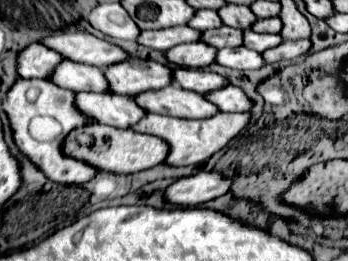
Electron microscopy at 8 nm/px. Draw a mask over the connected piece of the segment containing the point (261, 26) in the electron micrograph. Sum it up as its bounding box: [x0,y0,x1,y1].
[252,16,282,34]

